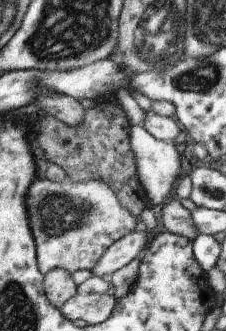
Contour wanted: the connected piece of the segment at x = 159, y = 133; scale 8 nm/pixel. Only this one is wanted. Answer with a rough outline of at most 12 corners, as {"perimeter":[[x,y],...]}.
{"perimeter":[[136,94],[145,113],[142,127],[154,139],[171,142],[181,128],[174,117],[156,115],[151,101]]}

